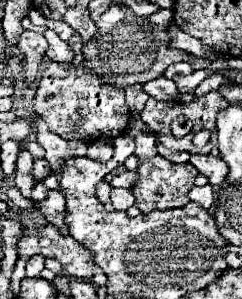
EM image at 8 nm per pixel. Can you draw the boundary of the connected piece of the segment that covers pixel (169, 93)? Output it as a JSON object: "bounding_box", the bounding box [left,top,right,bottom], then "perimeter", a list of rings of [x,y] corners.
{"bounding_box":[143,76,177,100],"perimeter":[[[161,76],[161,78],[157,78],[157,80],[149,80],[149,82],[143,86],[143,90],[145,90],[149,96],[159,98],[159,100],[173,100],[173,98],[177,96],[177,86],[171,84],[171,80],[165,78],[165,76]]]}

